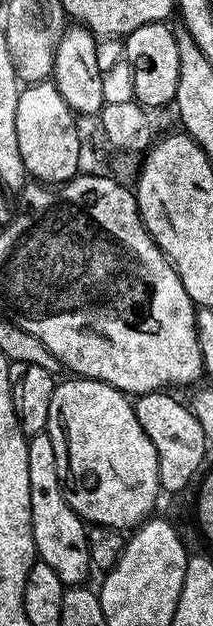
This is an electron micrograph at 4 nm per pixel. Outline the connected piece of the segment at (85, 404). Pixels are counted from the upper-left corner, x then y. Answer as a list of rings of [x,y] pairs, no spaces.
[[[67,378],[71,379],[56,382],[53,389],[45,432],[53,441],[53,453],[57,453],[57,481],[61,481],[61,493],[65,493],[65,501],[69,501],[84,524],[115,527],[121,532],[134,529],[154,512],[151,510],[155,507],[155,498],[161,495],[157,449],[153,449],[153,441],[145,437],[145,429],[141,429],[141,421],[137,421],[134,402],[123,392],[96,379]]]

